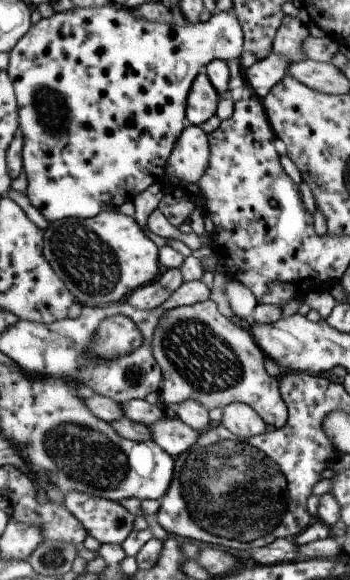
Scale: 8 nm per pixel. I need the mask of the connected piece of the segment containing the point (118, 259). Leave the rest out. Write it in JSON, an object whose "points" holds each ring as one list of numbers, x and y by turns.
{"points":[[118,209,91,218,49,222,44,229,43,256,81,305,119,303,138,288,157,280,162,271,158,248,137,221]]}

